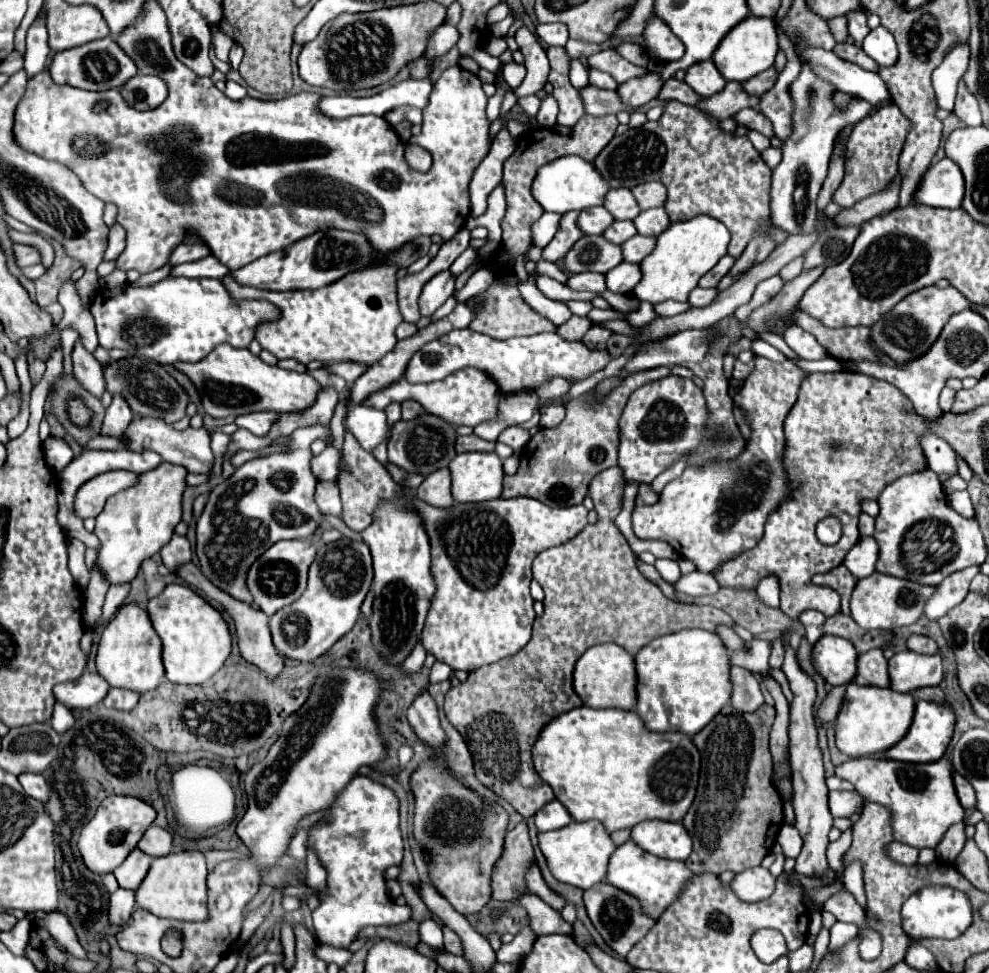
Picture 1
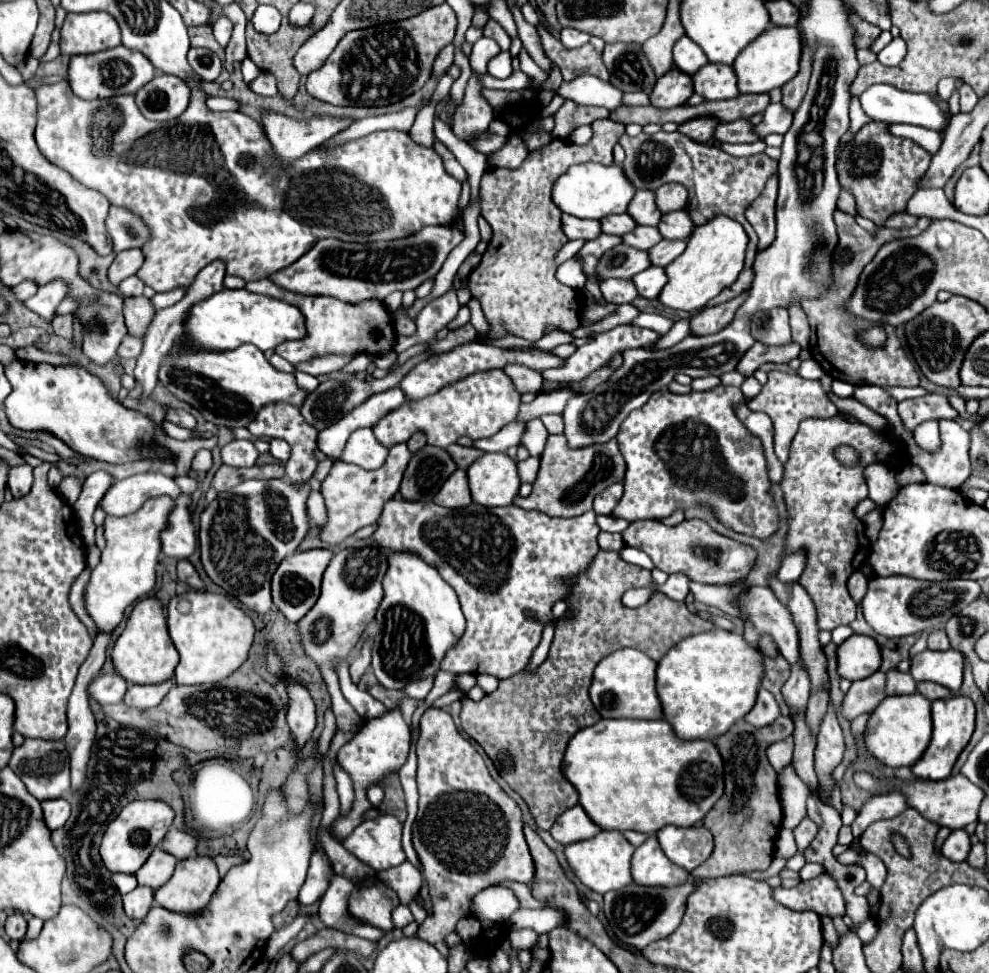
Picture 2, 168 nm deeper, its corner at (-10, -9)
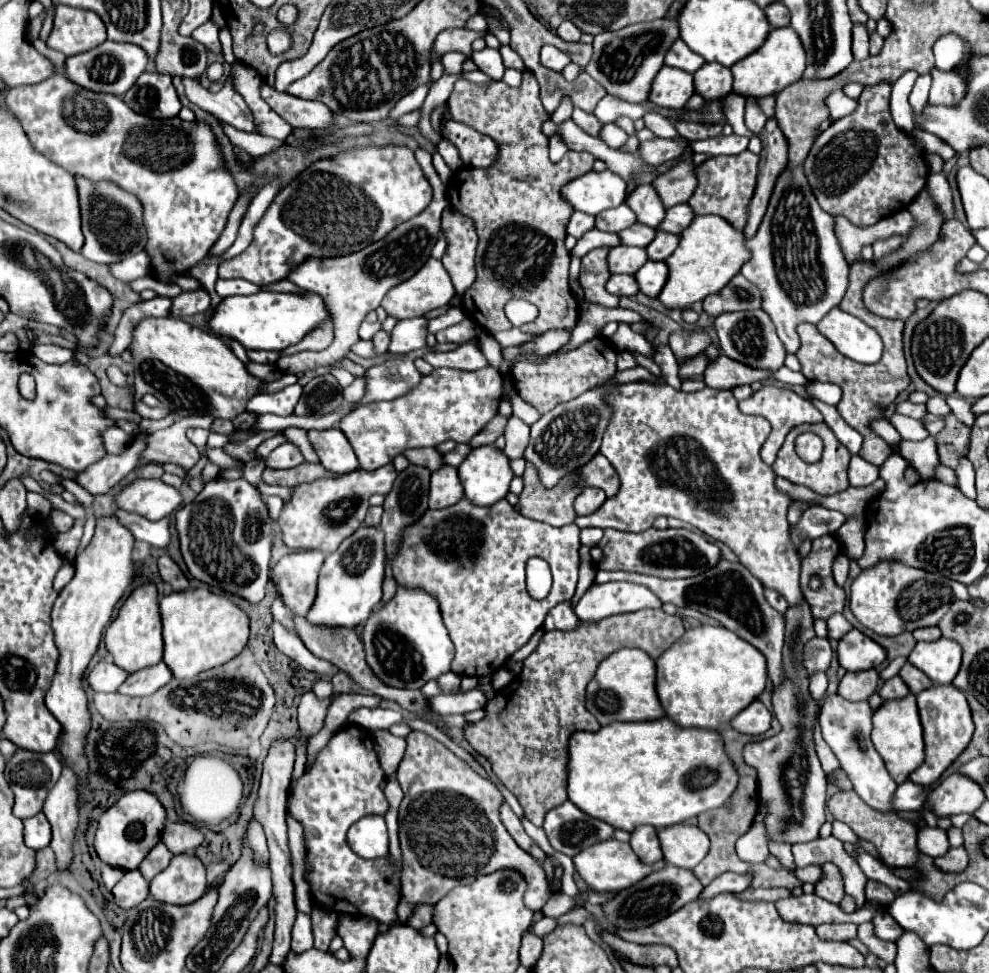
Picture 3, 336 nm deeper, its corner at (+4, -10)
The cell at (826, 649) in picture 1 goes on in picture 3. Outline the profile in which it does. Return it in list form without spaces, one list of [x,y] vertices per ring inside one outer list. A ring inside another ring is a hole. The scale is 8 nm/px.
[[[853,628],[839,640],[837,656],[841,668],[845,668],[847,672],[861,672],[879,666],[887,654],[877,642]]]

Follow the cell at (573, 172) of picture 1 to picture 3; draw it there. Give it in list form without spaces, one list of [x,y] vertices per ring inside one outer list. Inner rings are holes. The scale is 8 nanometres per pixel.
[[[611,170],[603,172],[587,172],[579,178],[573,178],[561,188],[561,198],[573,206],[577,212],[599,214],[609,208],[617,208],[625,202],[627,184],[621,176]]]

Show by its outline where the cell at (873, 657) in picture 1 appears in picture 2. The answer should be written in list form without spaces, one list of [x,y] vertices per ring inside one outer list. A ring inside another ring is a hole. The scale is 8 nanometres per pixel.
[[[897,669],[887,671],[887,693],[889,695],[907,695],[915,691],[917,691],[917,685],[911,673],[901,673]]]

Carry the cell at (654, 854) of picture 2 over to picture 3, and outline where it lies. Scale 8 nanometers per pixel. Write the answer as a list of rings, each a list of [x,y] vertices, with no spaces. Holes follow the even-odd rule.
[[[639,826],[637,830],[633,830],[629,844],[643,864],[655,864],[663,858],[657,840],[657,830],[653,826]]]

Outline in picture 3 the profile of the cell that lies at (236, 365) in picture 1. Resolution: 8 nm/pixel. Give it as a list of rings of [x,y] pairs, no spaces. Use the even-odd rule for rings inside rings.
[[[145,318],[137,324],[129,348],[135,368],[135,400],[141,400],[143,394],[153,394],[179,416],[209,414],[213,418],[233,420],[253,396],[277,392],[297,382],[297,376],[289,374],[273,382],[255,380],[225,340],[175,318]]]

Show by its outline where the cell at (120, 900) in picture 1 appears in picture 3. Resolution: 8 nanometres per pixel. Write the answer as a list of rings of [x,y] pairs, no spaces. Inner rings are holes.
[[[129,870],[121,878],[121,882],[113,888],[113,896],[119,908],[131,910],[149,896],[149,884],[143,880],[139,870]]]

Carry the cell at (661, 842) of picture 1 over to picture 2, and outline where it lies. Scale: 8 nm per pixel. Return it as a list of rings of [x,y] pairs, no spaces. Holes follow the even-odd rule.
[[[667,825],[657,833],[657,839],[663,847],[663,853],[687,871],[693,871],[695,867],[705,863],[713,853],[713,835],[705,827],[693,827],[691,831]]]

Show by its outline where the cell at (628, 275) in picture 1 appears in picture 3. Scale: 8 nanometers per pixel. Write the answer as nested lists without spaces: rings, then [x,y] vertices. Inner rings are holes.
[[[647,262],[645,266],[641,266],[635,274],[635,280],[639,284],[639,292],[647,294],[647,296],[657,296],[667,280],[667,266],[665,262]]]

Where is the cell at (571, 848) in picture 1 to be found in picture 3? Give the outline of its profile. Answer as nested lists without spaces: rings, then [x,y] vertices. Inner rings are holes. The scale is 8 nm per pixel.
[[[609,838],[605,842],[597,842],[595,846],[589,846],[589,850],[575,854],[573,864],[575,864],[575,870],[579,872],[579,876],[587,882],[587,886],[597,892],[619,892],[627,886],[633,886],[635,882],[639,882],[641,878],[645,878],[653,870],[659,870],[665,866],[664,860],[653,864],[653,866],[643,866],[639,862],[639,858],[635,856],[635,852],[631,850],[631,846],[627,842],[619,842],[615,838]]]

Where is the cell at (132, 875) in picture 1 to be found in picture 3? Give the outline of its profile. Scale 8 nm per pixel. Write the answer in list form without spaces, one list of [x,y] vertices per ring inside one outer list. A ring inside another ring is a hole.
[[[159,842],[159,844],[143,858],[143,862],[141,862],[141,866],[139,866],[143,878],[145,878],[147,882],[151,882],[161,870],[165,870],[165,868],[169,866],[171,858],[173,858],[173,854]]]

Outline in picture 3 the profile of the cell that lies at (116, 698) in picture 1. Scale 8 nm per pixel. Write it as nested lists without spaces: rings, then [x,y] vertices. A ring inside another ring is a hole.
[[[159,662],[155,666],[143,668],[131,676],[119,686],[119,694],[131,696],[131,698],[145,698],[149,694],[155,694],[159,688],[163,688],[173,678],[171,670],[165,666],[165,662]]]

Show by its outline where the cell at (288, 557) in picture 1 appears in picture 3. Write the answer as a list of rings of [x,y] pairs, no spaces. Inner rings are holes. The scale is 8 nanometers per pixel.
[[[307,550],[287,554],[275,564],[271,582],[293,616],[305,616],[311,608],[323,558],[323,552]]]

